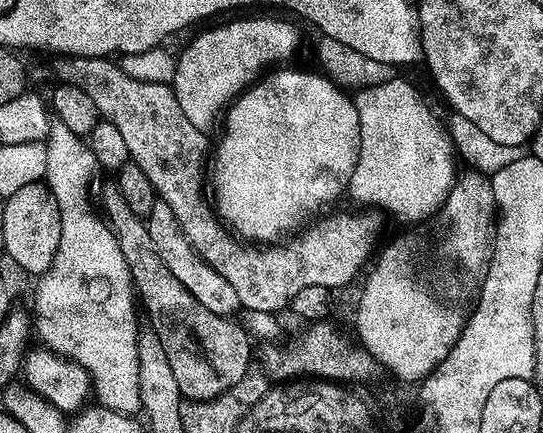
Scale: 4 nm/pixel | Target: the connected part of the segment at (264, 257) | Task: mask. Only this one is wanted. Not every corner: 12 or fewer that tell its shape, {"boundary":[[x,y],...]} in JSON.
{"boundary":[[111,57],[56,74],[126,139],[245,311],[344,286],[372,214],[332,214],[281,246],[241,240],[204,199],[208,137],[168,82]]}

